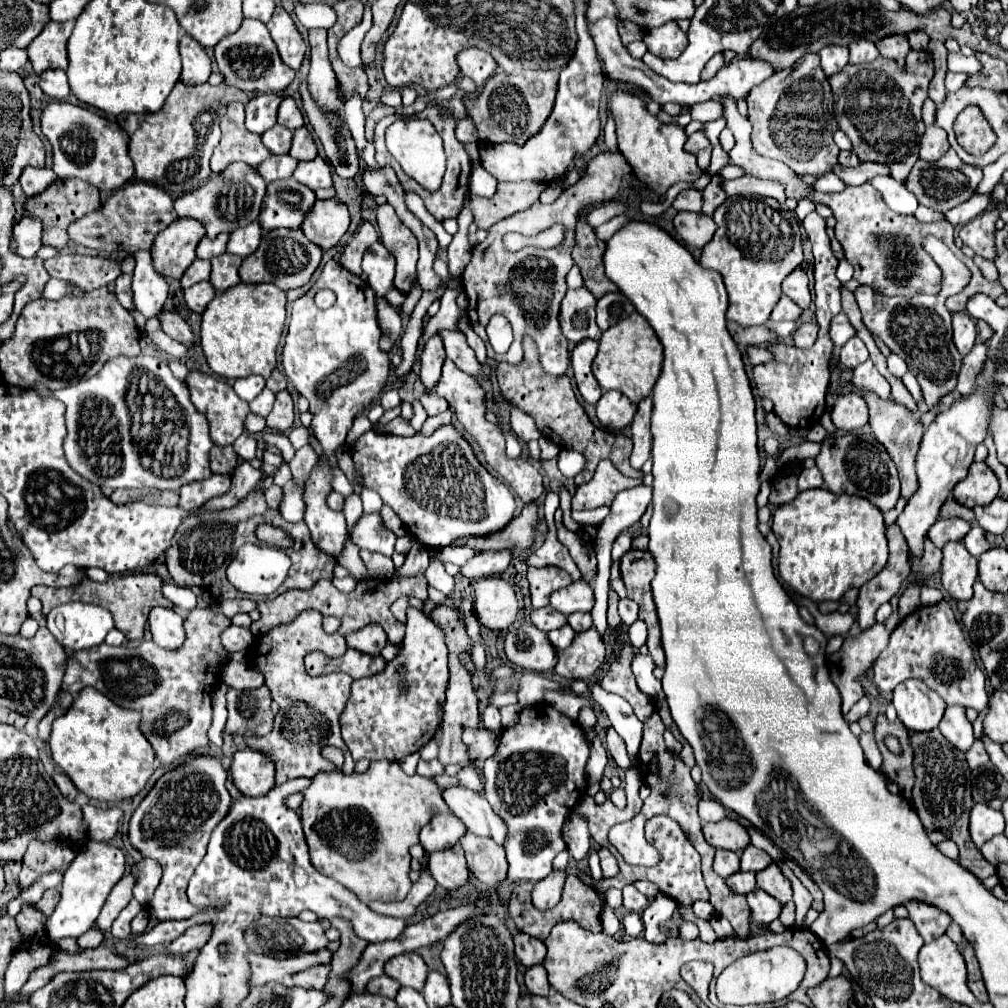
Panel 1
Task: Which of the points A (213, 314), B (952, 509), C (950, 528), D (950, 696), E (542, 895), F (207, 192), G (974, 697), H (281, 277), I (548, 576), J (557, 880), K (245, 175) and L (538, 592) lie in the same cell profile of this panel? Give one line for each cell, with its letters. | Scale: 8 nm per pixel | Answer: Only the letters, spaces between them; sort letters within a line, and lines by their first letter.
A
B
C
D G
E J
F K
H
I L

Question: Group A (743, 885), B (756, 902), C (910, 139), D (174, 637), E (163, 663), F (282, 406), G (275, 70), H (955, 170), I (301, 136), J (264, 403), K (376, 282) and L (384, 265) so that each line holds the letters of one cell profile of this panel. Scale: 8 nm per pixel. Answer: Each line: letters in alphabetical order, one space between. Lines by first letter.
A
B
C
D
E
F
G
H
I
J
K L

